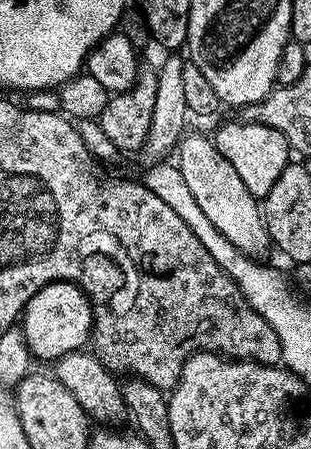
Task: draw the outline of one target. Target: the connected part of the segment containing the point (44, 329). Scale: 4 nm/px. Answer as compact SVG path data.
M52 282L31 296L19 318L28 353L34 358L56 360L80 350L90 341L93 308L89 297L73 282Z

